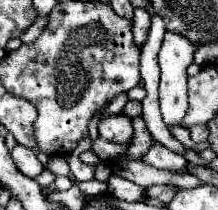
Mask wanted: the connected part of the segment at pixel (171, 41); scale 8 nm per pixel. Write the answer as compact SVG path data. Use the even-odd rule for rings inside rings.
M167 33L163 47L159 51L161 83L159 101L161 113L167 127L179 125L187 111L187 67L193 63L193 53L197 47L177 33Z

